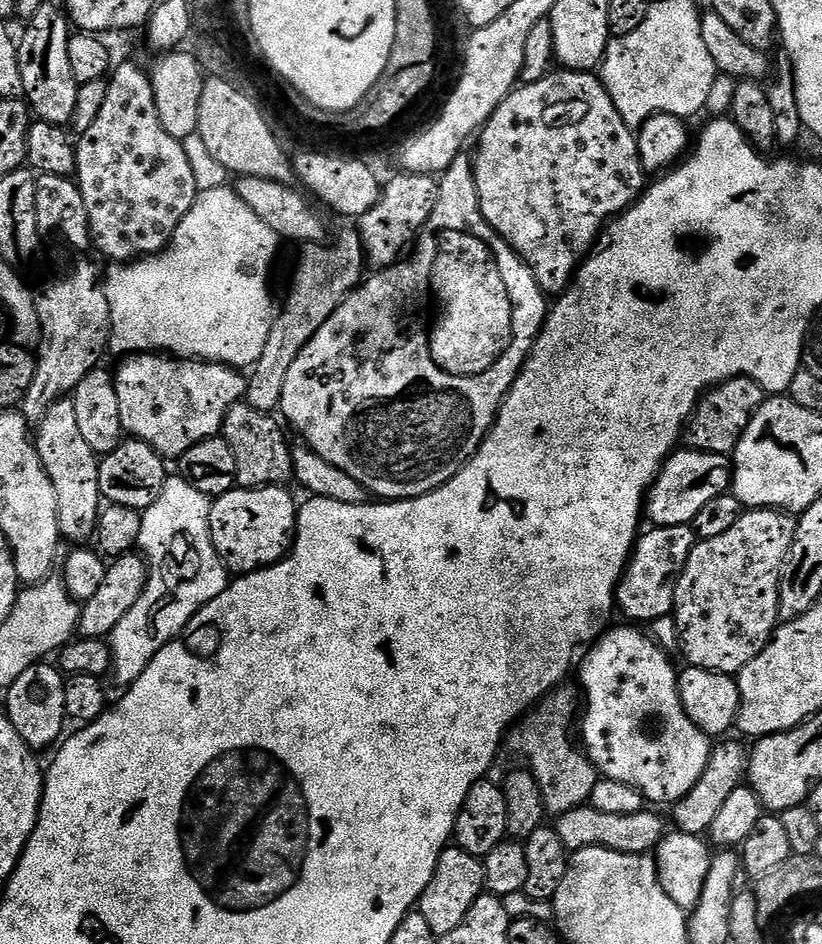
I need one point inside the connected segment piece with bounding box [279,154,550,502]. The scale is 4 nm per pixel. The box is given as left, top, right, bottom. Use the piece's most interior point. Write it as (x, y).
(365, 394)

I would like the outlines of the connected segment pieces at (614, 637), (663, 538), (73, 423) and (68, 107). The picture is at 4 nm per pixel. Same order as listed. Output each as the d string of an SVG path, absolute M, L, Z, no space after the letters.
M636 626L609 627L599 640L587 649L578 664L580 684L586 707L582 712L584 740L582 747L597 773L605 780L626 782L644 795L645 801L671 806L681 800L702 778L712 753L713 741L690 722L680 697L678 668L672 665L667 651L647 631Z
M691 524L665 528L652 526L649 529L649 532L647 529L637 539L620 584L616 587L616 608L619 615L621 612L628 619L625 621L640 626L650 626L658 618L673 615L678 578L682 578L682 570L686 570L686 558L690 558L690 550L694 550L698 539L696 529Z
M65 398L59 400L50 408L50 414L43 419L34 434L34 443L38 450L38 458L50 478L54 482L54 494L58 494L58 522L60 534L65 541L80 540L76 542L88 542L96 535L96 523L102 511L102 497L98 486L98 470L101 457L86 443L84 435L80 433L78 417L74 411L74 399Z
M45 2L42 10L27 21L28 33L19 37L19 54L24 85L24 97L29 108L39 119L61 126L71 125L74 106L78 106L78 85L70 70L68 37L70 21L63 7L55 8Z

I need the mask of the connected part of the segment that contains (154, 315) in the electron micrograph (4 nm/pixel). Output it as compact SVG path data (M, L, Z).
M225 186L218 190L206 190L197 195L194 206L186 214L186 218L182 218L182 222L178 226L178 230L174 230L174 238L168 243L166 248L163 248L156 256L146 256L139 260L131 262L116 262L111 265L112 268L103 277L104 293L106 294L106 302L110 302L110 334L108 335L109 349L114 353L117 352L117 357L127 358L137 354L171 354L177 358L185 360L210 360L213 364L226 364L229 368L237 370L251 369L258 362L258 358L262 358L262 349L266 347L266 338L270 338L270 330L272 329L272 321L274 319L274 304L272 308L272 296L268 293L268 271L272 268L272 259L276 256L276 244L278 245L278 237L274 230L270 230L270 226L266 226L266 222L262 222L262 218L258 218L258 214L254 214L254 210L250 210L250 206L246 206L246 202L242 202L242 198L238 198L235 187Z

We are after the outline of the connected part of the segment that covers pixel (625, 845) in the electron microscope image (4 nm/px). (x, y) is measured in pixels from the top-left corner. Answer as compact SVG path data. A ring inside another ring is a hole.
M585 806L555 817L554 827L569 853L581 852L587 848L609 848L618 854L648 856L655 853L656 847L666 835L663 818L651 810L638 814L602 814L602 810Z

